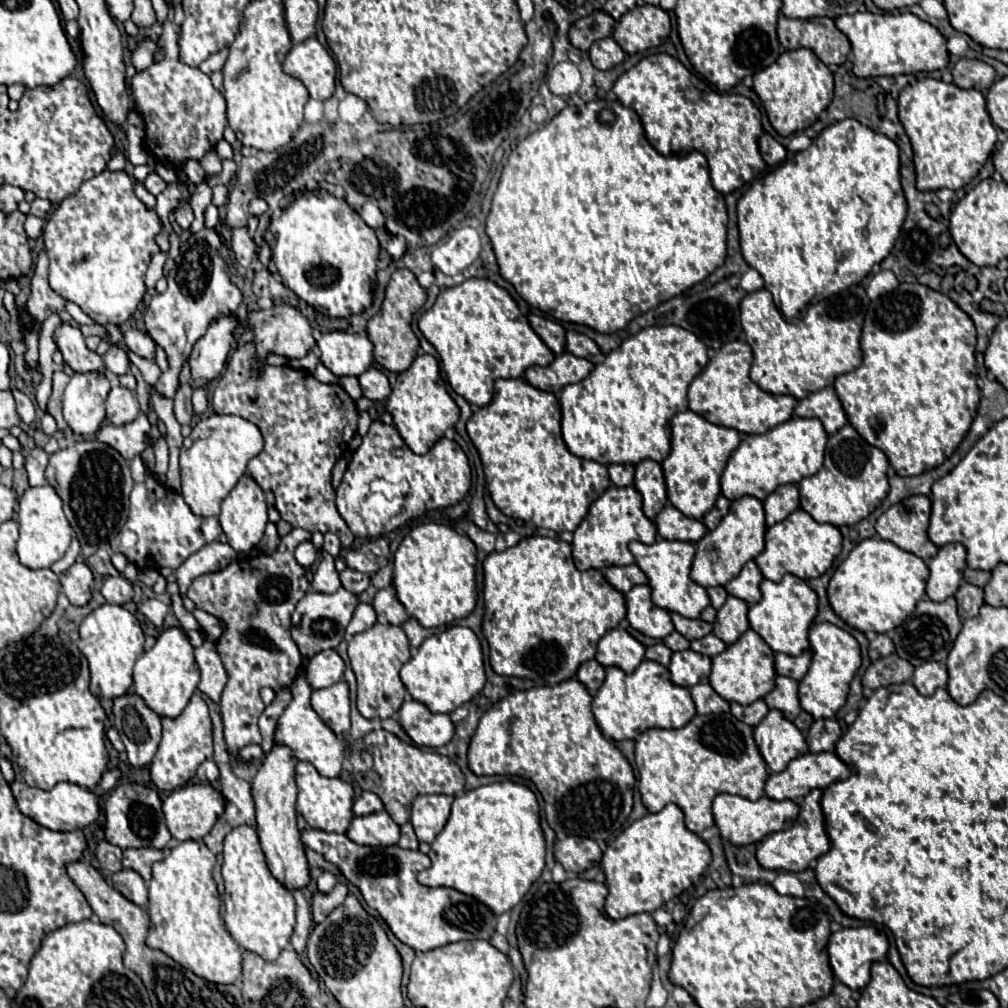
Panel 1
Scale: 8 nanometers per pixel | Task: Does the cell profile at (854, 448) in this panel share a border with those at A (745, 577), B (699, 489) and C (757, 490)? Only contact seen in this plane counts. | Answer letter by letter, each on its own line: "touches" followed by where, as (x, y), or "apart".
A: apart
B: apart
C: touches (820, 467)

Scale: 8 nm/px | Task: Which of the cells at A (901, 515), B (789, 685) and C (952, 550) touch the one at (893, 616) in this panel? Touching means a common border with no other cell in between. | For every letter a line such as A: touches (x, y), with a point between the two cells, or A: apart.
A: touches (901, 548)
B: apart
C: touches (926, 579)

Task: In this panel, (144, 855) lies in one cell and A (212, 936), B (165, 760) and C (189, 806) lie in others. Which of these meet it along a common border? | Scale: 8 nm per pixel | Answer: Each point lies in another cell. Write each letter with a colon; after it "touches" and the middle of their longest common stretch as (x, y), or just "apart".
A: touches (153, 864)
B: apart
C: apart

